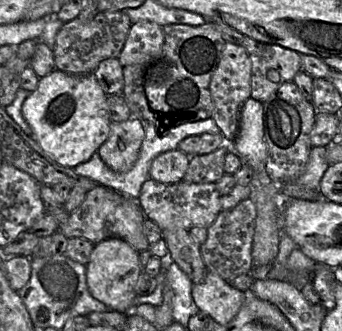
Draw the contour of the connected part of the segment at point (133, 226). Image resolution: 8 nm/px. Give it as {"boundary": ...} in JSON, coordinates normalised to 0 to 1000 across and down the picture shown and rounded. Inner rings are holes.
{"boundary":[[[284,556],[254,583],[237,622],[175,677],[173,701],[199,722],[246,719],[275,740],[316,719],[345,716],[374,731],[398,758],[418,761],[439,746],[418,695],[427,662],[404,598],[377,598],[327,568]]]}

